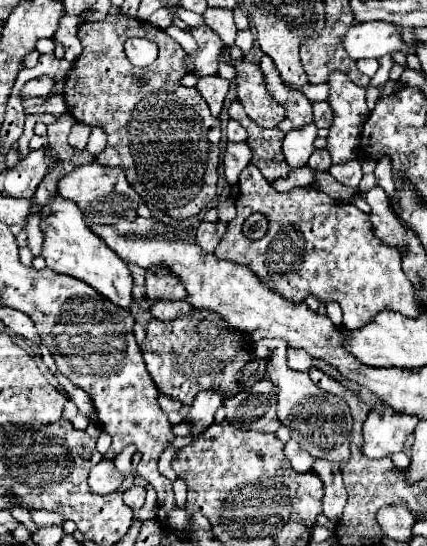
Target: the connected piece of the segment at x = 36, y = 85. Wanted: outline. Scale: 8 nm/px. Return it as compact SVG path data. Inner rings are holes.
M38 78L38 80L30 80L26 82L26 86L20 90L22 98L36 98L36 96L46 96L52 88L52 80L50 78Z

